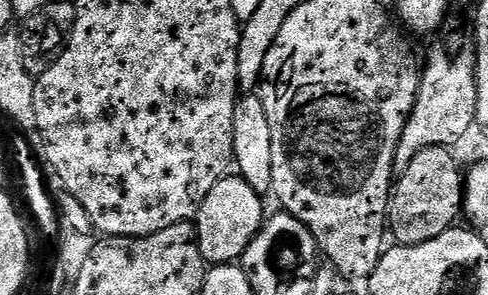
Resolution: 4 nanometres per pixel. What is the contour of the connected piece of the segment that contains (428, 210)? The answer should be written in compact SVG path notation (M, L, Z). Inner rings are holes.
M426 147L423 151L417 151L412 161L401 168L398 184L390 195L390 231L395 235L399 244L423 243L432 237L438 237L440 233L449 231L455 222L454 213L460 207L456 205L456 191L460 189L460 171L454 164L450 155L445 155L442 147Z

